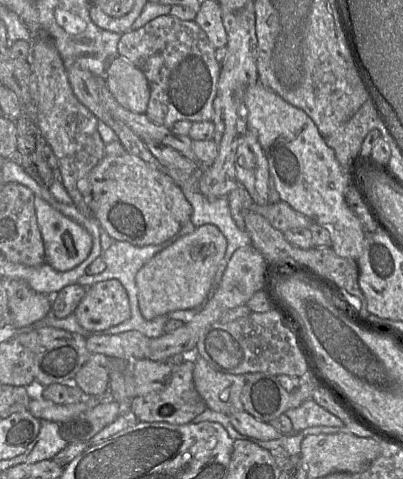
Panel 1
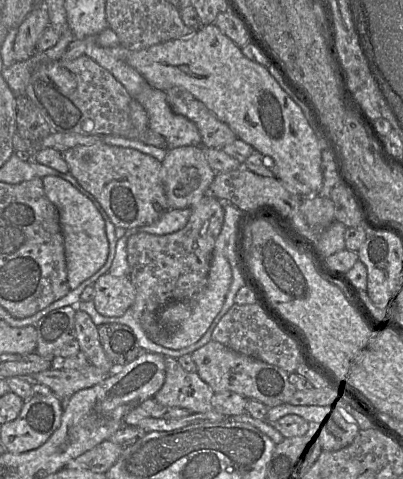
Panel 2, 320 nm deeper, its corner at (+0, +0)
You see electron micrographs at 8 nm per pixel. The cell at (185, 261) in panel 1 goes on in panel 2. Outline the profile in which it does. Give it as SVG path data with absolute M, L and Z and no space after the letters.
M214 252L204 288L193 298L175 300L160 308L156 314L143 314L142 328L154 343L168 349L179 350L196 343L205 334L220 312L232 281L232 269L228 260Z

